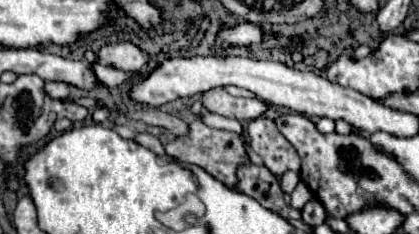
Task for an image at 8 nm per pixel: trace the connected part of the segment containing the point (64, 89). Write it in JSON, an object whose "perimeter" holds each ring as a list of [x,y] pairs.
{"perimeter":[[[47,81],[47,83],[45,83],[45,91],[47,91],[53,99],[67,99],[67,97],[69,97],[69,85],[67,85],[67,83]]]}

